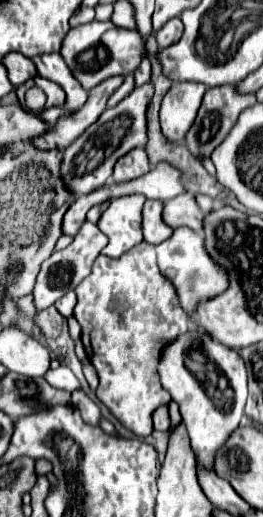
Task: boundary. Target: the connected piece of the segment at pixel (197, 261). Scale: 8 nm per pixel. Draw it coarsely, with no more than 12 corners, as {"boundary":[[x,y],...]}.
{"boundary":[[176,228],[156,246],[160,272],[188,314],[222,294],[228,276],[204,238]]}

